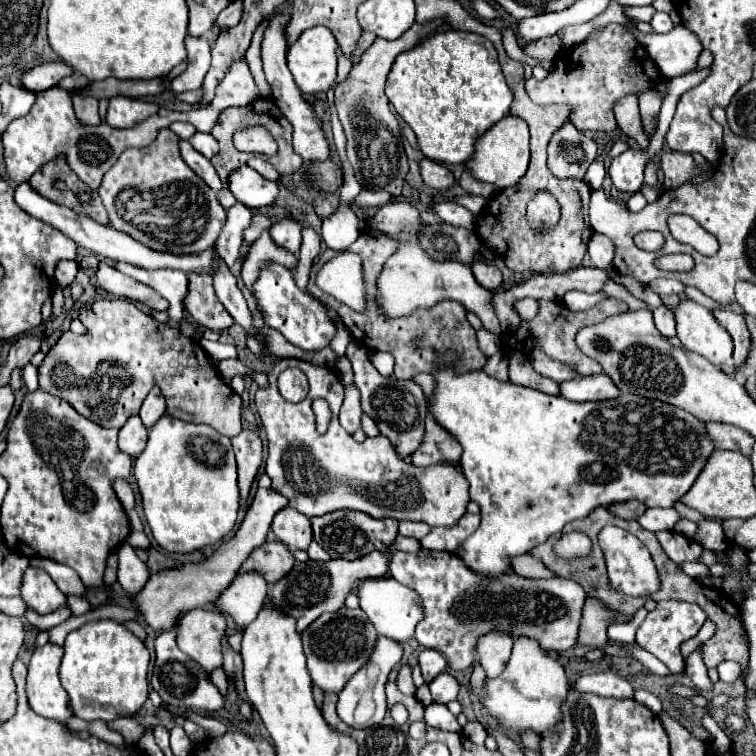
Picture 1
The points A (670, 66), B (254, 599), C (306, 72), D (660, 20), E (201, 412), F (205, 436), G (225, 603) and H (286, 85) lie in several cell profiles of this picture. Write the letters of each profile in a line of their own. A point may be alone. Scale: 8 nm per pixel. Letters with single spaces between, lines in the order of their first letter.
A
B G
C
D
E
F
H

